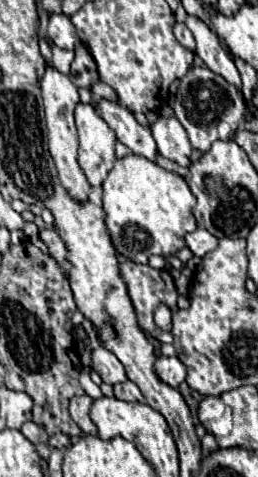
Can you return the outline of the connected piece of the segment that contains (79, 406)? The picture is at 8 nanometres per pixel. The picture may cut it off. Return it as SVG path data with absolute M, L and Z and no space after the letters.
M77 395L71 399L71 405L69 405L69 413L73 417L73 421L81 427L83 433L87 435L97 435L97 429L89 417L89 409L91 409L91 397L89 395Z

